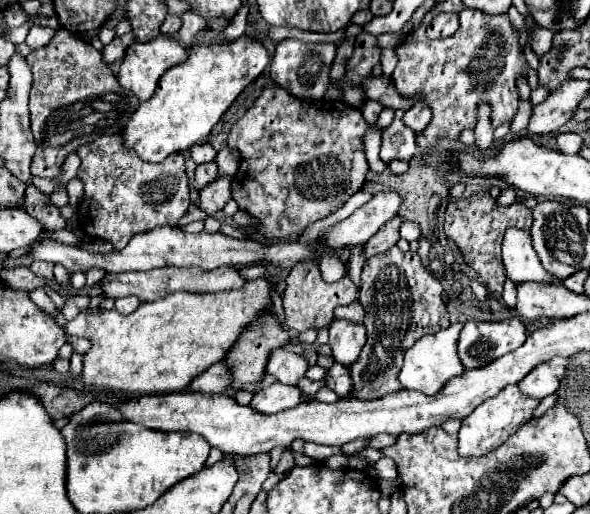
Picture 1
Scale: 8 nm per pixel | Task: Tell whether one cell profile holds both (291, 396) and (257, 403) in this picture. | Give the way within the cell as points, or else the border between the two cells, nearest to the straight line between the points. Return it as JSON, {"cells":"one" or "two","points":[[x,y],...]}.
{"cells":"one","points":[[274,407]]}

